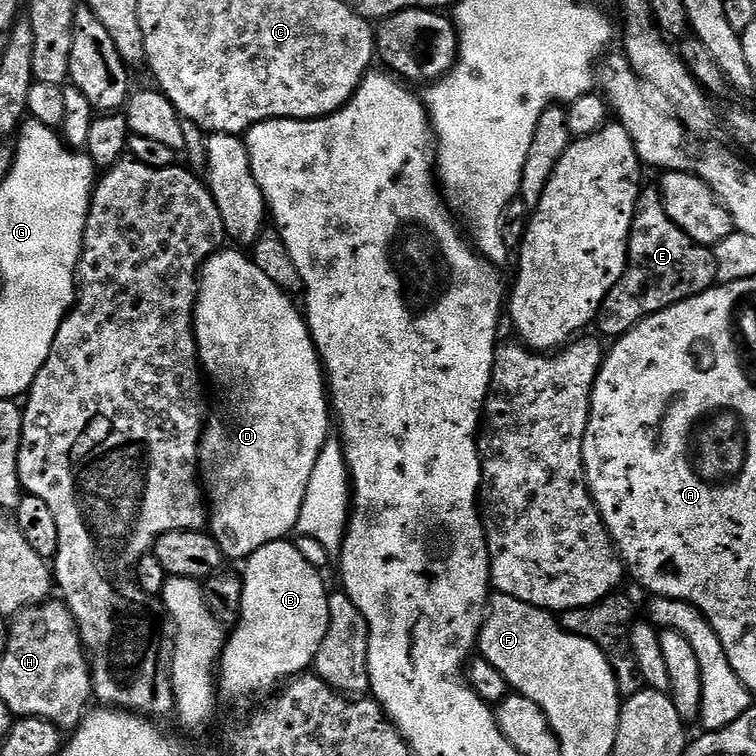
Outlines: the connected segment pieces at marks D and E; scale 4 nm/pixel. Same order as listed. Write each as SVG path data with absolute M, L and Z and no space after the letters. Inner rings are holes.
M221 250L219 252L215 252L208 261L204 264L204 267L200 270L200 289L198 290L198 294L196 295L196 309L194 310L194 314L192 315L192 330L196 338L196 354L200 362L200 366L203 372L203 375L207 377L210 381L212 379L212 384L216 387L216 396L220 399L220 409L216 412L216 417L209 419L207 421L204 434L200 437L200 455L198 457L198 468L202 473L202 484L206 489L206 504L210 509L210 534L213 536L218 542L218 546L223 550L225 557L229 561L232 560L240 560L239 562L247 561L248 557L253 556L259 548L262 546L266 546L270 542L274 542L275 540L283 540L291 533L293 529L295 529L296 523L298 522L298 514L302 514L302 502L306 498L306 490L310 486L310 474L314 474L314 462L318 462L318 458L322 454L322 450L324 449L325 444L329 443L330 436L328 436L328 420L330 424L330 396L326 391L326 373L321 365L320 356L316 353L316 344L312 340L312 335L308 333L308 321L304 319L303 311L298 307L297 301L296 304L291 295L289 293L284 292L278 286L274 286L274 282L270 282L270 278L266 278L266 274L262 274L262 270L258 270L258 266L255 262L252 261L251 255L242 253L240 250L232 250L236 252L228 252L229 250Z
M645 187L636 203L628 235L628 265L614 290L606 294L594 321L595 331L600 331L601 337L622 337L647 316L658 314L683 300L703 296L707 288L716 283L715 251L694 242L690 234L670 222L670 214L666 214L662 206L659 187Z

